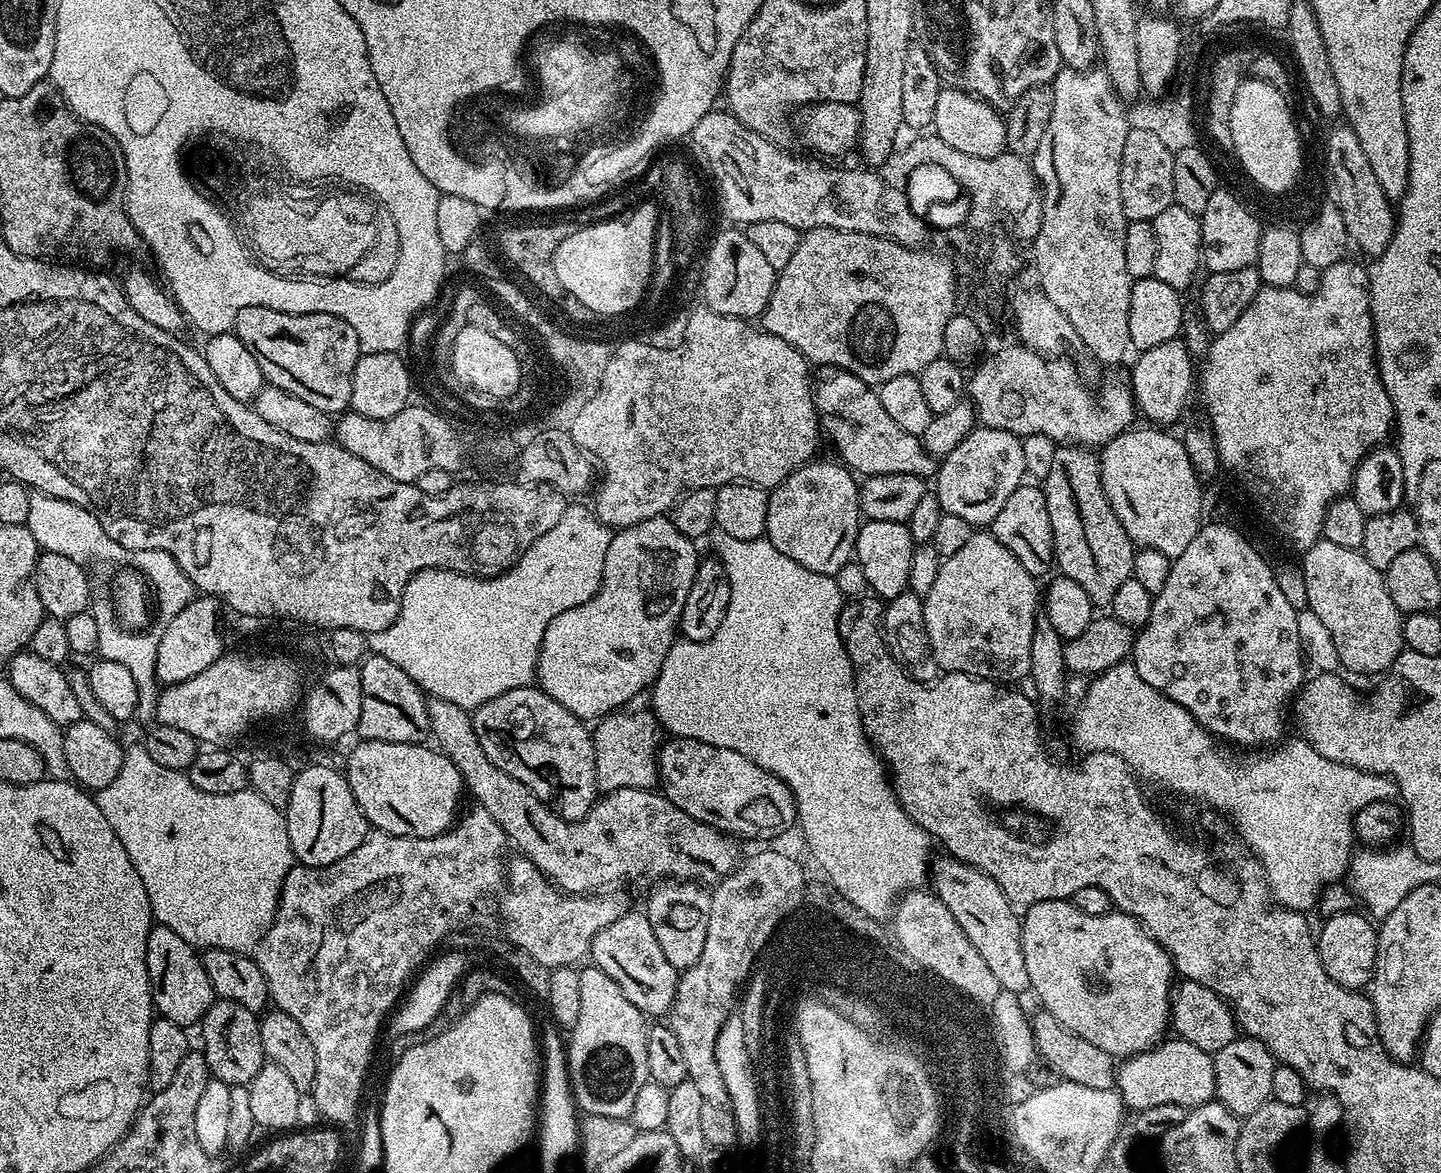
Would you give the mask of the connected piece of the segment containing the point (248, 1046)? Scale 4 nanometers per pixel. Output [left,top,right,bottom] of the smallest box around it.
[200,999,267,1087]

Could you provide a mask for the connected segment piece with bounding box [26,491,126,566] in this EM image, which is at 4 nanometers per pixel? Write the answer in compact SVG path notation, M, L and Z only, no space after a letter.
M33 491L29 500L30 512L26 527L32 531L36 544L43 551L66 554L66 558L85 566L91 565L91 560L120 560L126 556L125 548L109 538L98 518L94 518L88 509L62 498L47 496L44 492Z

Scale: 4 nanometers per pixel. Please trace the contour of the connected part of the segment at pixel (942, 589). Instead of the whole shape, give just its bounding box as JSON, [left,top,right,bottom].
[922,530,1038,682]

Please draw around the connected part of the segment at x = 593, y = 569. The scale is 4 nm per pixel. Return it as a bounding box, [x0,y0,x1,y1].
[367,503,613,710]

